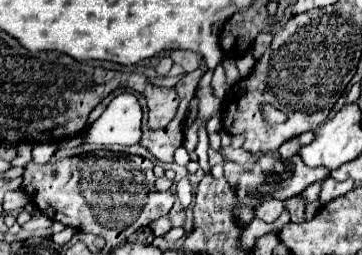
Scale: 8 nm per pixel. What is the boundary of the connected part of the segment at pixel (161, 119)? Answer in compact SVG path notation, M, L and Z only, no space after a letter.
M145 84L145 88L139 92L147 98L151 128L161 128L175 116L175 110L179 104L179 96L175 88L161 88L161 86Z

